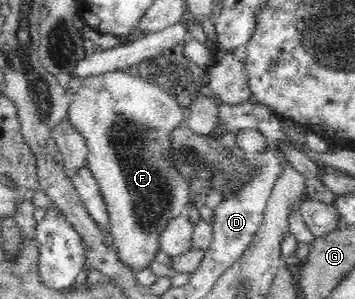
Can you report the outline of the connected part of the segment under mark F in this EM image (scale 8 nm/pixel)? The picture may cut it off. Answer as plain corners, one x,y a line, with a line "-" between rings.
125,69
90,75
82,80
79,90
71,96
67,119
87,142
87,166
97,179
107,204
111,244
117,250
121,262
134,275
137,270
149,268
149,263
155,261
155,255
160,251
159,234
167,227
170,219
186,213
187,207
191,205
192,181
172,166
170,157
170,135
185,122
186,109
158,85
141,79
134,72
128,73

